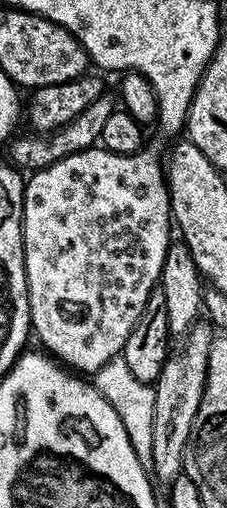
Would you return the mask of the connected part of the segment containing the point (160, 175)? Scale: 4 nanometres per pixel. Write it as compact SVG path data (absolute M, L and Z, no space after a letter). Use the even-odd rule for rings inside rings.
M103 147L84 149L51 163L51 167L36 170L26 180L25 274L29 320L35 337L62 366L92 375L103 363L120 354L151 291L158 288L163 259L171 244L169 225L171 229L167 173L163 161L161 165L149 147L131 155L119 155Z

